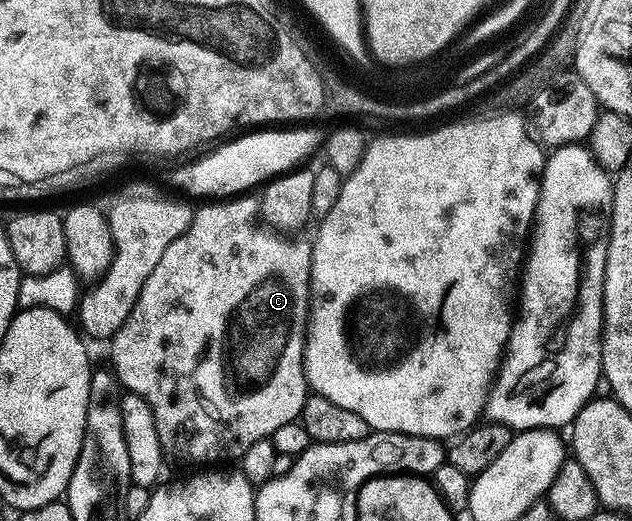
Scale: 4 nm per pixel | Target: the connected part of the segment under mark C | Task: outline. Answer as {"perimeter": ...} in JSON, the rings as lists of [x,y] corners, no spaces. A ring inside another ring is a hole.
{"perimeter":[[[250,194],[234,195],[231,198],[221,199],[219,202],[201,203],[201,208],[195,209],[192,217],[192,225],[166,248],[166,254],[162,254],[162,258],[158,258],[158,266],[154,266],[154,270],[150,270],[150,278],[146,278],[146,282],[142,286],[142,290],[138,294],[138,302],[134,302],[134,310],[130,310],[130,318],[126,318],[126,322],[111,337],[112,344],[112,362],[114,371],[119,383],[125,389],[140,397],[152,407],[154,410],[154,424],[158,426],[158,436],[162,442],[165,453],[169,457],[177,456],[180,460],[193,460],[196,466],[208,466],[211,460],[232,460],[242,457],[246,454],[246,450],[250,450],[250,446],[254,446],[254,442],[262,442],[267,440],[274,434],[274,430],[278,430],[278,426],[286,426],[286,422],[291,420],[299,420],[300,412],[304,408],[306,398],[310,395],[308,379],[304,373],[304,342],[308,338],[308,318],[310,315],[310,301],[312,299],[312,240],[309,237],[296,236],[291,240],[288,236],[279,236],[276,232],[270,232],[259,224],[260,216],[262,217],[262,204],[259,199],[254,200]]]}

